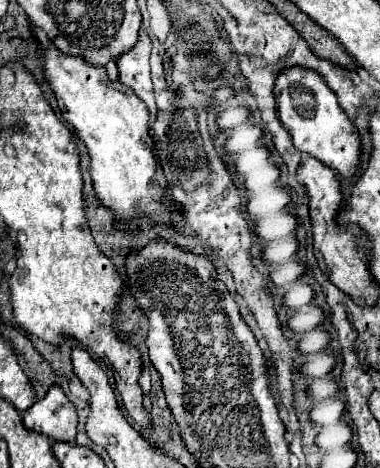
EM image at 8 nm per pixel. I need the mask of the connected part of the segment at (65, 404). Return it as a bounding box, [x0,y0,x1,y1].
[24,385,78,443]

